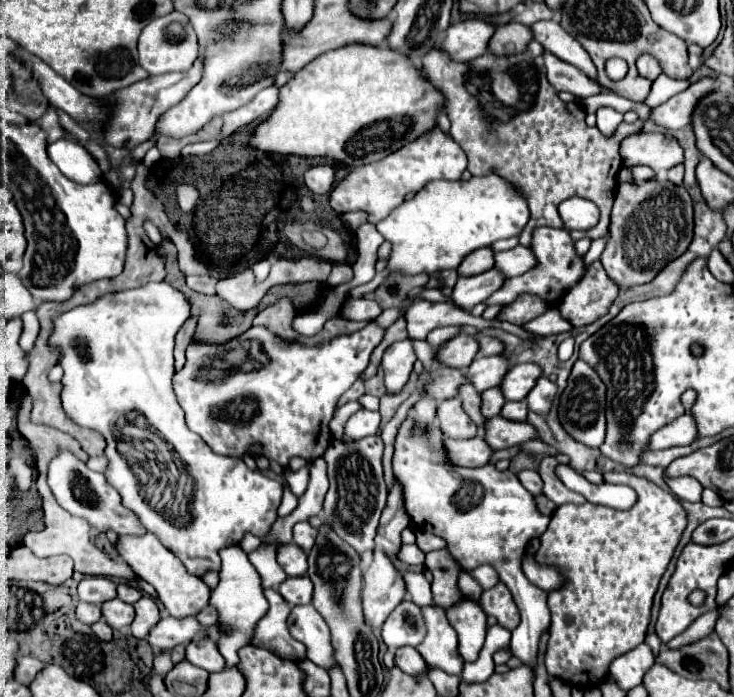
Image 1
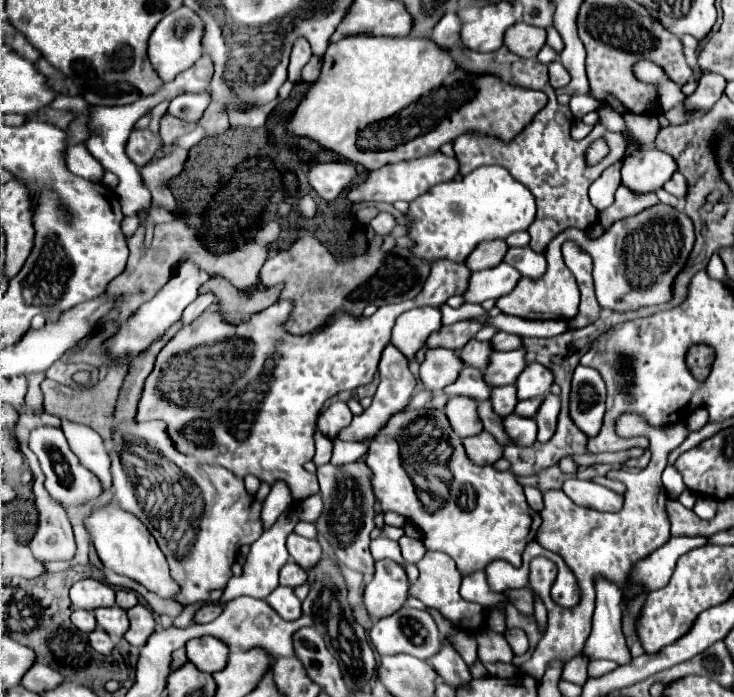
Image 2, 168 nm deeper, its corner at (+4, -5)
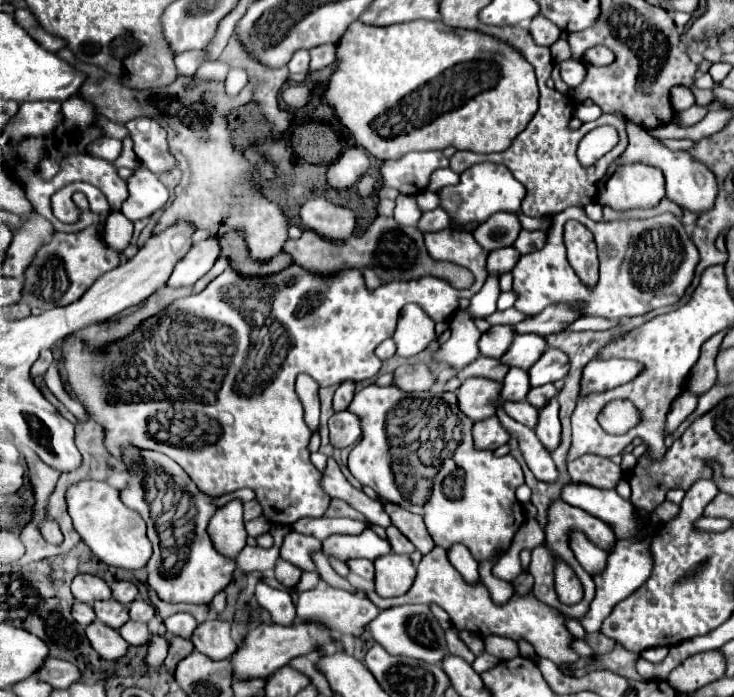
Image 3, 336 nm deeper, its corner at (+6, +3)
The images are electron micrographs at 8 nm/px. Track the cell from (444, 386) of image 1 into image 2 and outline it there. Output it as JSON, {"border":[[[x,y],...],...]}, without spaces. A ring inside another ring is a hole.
{"border":[[[465,366],[461,376],[445,388],[449,396],[471,396],[475,400],[489,400],[491,390],[493,388],[485,384],[485,380],[481,380],[481,370],[473,366]]]}

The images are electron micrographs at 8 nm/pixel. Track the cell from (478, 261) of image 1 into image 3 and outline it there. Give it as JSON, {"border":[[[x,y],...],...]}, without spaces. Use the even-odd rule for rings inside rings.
{"border":[[[497,212],[497,216],[491,216],[491,220],[487,220],[487,224],[481,224],[473,236],[477,240],[477,244],[487,250],[499,250],[505,246],[511,246],[517,236],[521,232],[517,214],[507,214],[507,212]]]}

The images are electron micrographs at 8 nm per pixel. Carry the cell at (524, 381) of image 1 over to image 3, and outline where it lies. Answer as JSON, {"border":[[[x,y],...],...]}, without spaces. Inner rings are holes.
{"border":[[[547,348],[543,356],[529,368],[529,384],[531,386],[543,386],[547,382],[561,380],[567,374],[569,360],[563,352]]]}

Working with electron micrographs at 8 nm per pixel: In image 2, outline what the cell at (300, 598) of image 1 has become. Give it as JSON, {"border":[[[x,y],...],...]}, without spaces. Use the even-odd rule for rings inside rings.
{"border":[[[279,586],[275,588],[265,602],[283,618],[283,620],[297,620],[301,616],[301,602],[297,600],[297,596],[293,594],[291,588],[287,586]]]}

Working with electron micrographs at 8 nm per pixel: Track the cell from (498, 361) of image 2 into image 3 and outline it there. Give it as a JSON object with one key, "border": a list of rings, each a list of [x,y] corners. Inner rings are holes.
{"border":[[[523,334],[523,336],[515,336],[515,340],[511,342],[509,350],[499,358],[501,364],[507,364],[509,368],[523,368],[529,370],[545,352],[545,344],[543,338],[537,334]]]}

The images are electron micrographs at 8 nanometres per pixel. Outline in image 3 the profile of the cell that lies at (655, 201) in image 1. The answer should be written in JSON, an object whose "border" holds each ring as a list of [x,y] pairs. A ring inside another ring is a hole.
{"border":[[[567,208],[553,218],[547,230],[547,242],[539,252],[521,256],[513,268],[513,292],[517,294],[515,310],[525,316],[537,316],[547,306],[565,304],[579,310],[583,316],[601,316],[619,320],[625,316],[645,314],[649,310],[679,302],[683,292],[693,280],[699,252],[691,242],[691,236],[683,228],[681,220],[671,212],[645,218],[645,220],[611,220],[593,222],[579,208]],[[567,220],[577,220],[591,230],[599,250],[599,284],[587,290],[575,274],[566,257],[563,241],[563,226]],[[663,242],[663,258],[661,258]],[[663,260],[663,262],[661,262]],[[551,264],[551,272],[547,268]]]}

